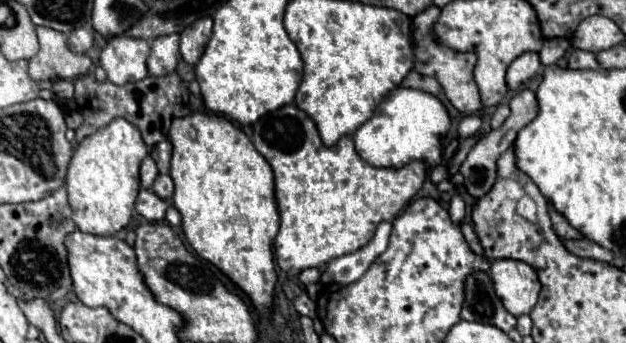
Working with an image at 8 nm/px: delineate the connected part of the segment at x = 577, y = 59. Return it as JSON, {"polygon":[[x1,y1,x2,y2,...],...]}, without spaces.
{"polygon":[[574,50,572,56,568,58,568,68,600,68,596,62,596,56,592,52,584,52,584,50]]}

